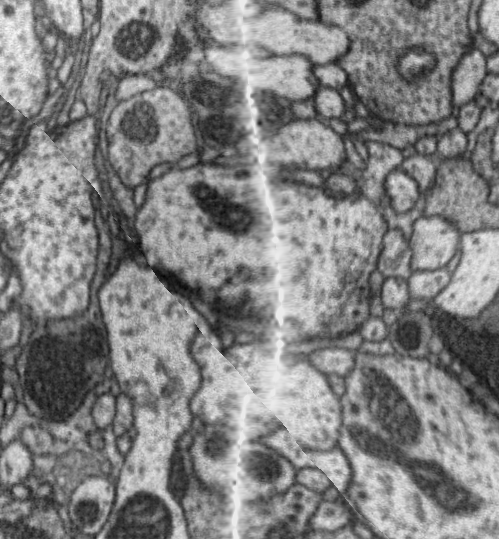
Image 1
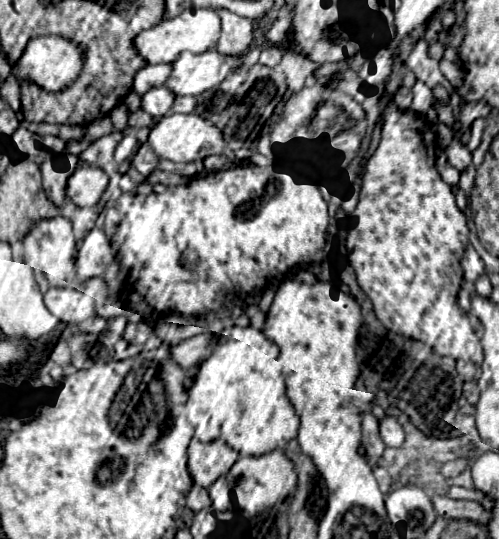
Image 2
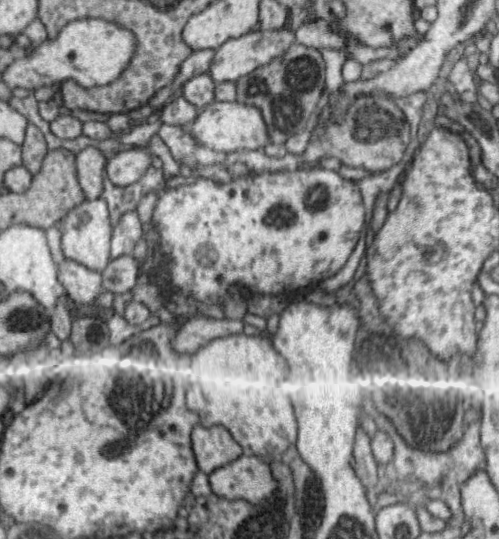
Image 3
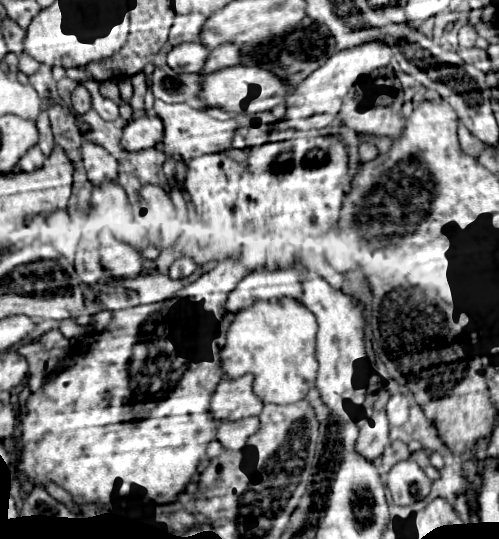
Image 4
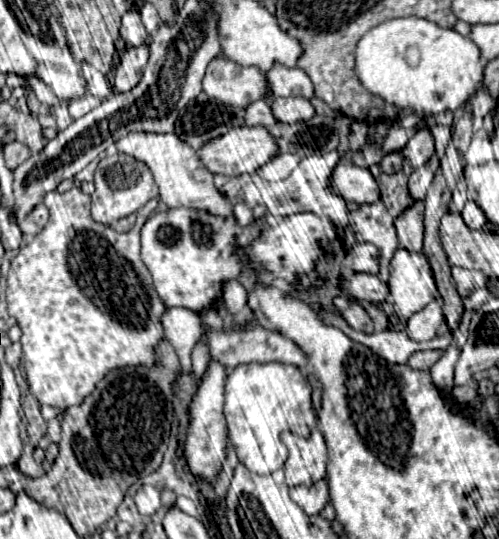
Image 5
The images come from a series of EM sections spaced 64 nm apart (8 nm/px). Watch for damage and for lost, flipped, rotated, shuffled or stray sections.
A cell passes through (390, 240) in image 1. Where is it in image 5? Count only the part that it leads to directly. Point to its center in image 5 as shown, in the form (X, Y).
(363, 258)

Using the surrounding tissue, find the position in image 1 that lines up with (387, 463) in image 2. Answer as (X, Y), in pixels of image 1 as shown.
(110, 450)

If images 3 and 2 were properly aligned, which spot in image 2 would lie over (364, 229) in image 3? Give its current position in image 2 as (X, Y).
(328, 220)

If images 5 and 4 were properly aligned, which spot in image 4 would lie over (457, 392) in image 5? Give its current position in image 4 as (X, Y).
(89, 339)

